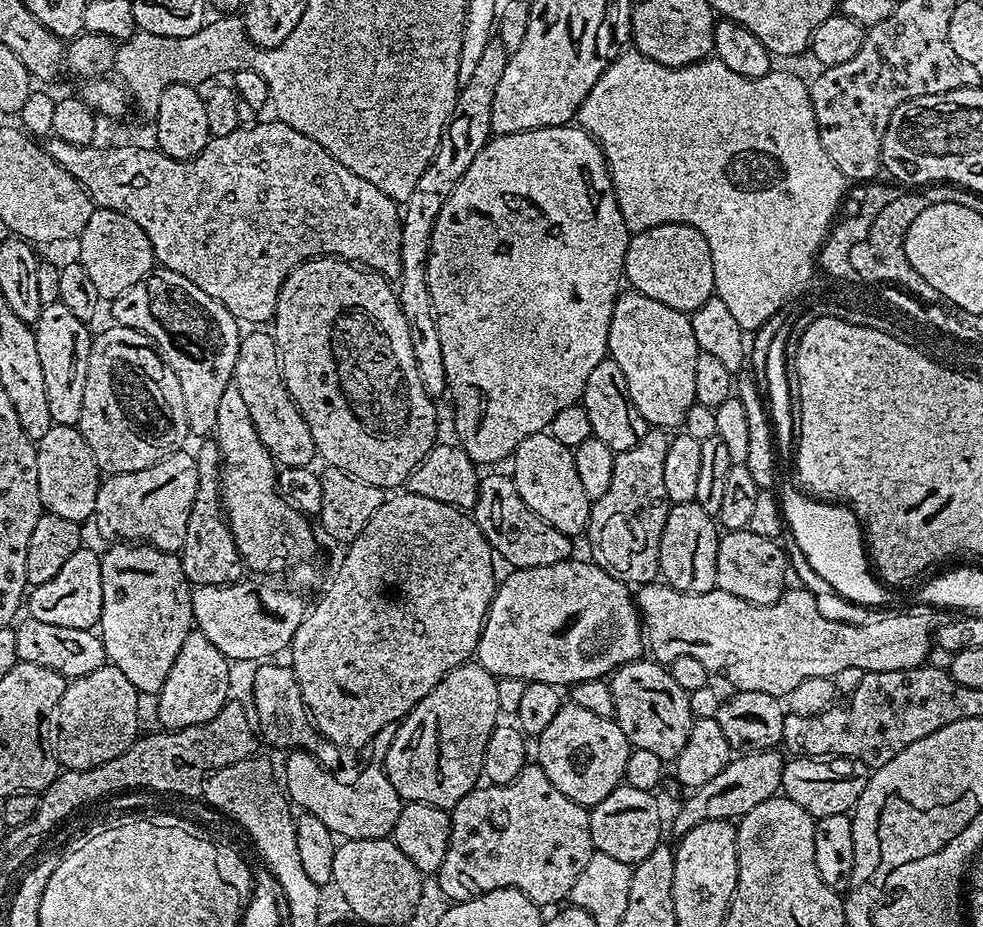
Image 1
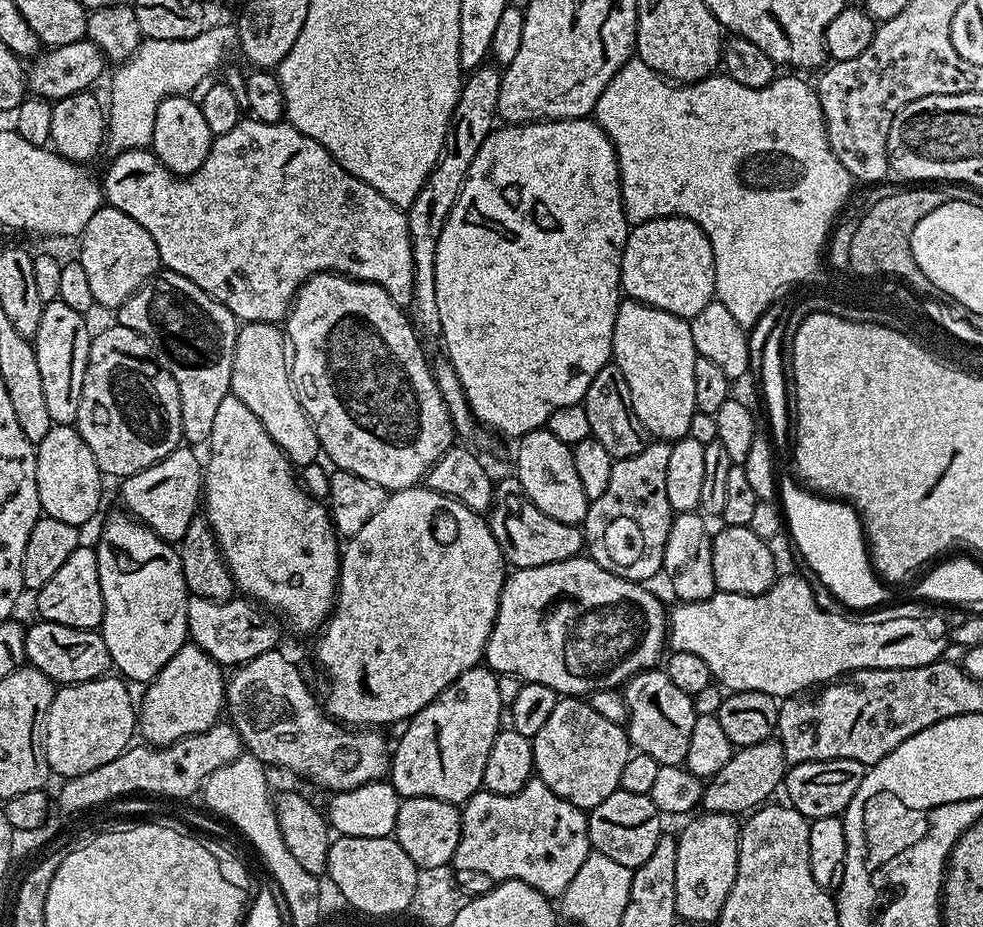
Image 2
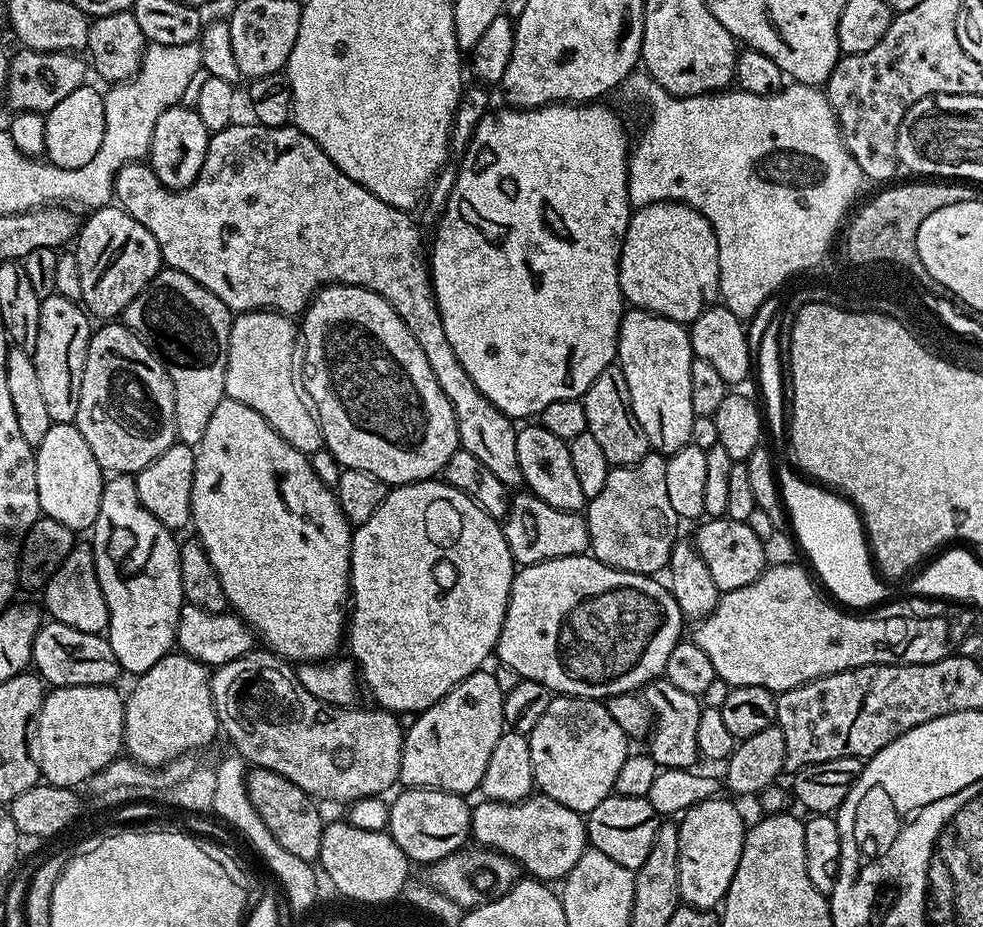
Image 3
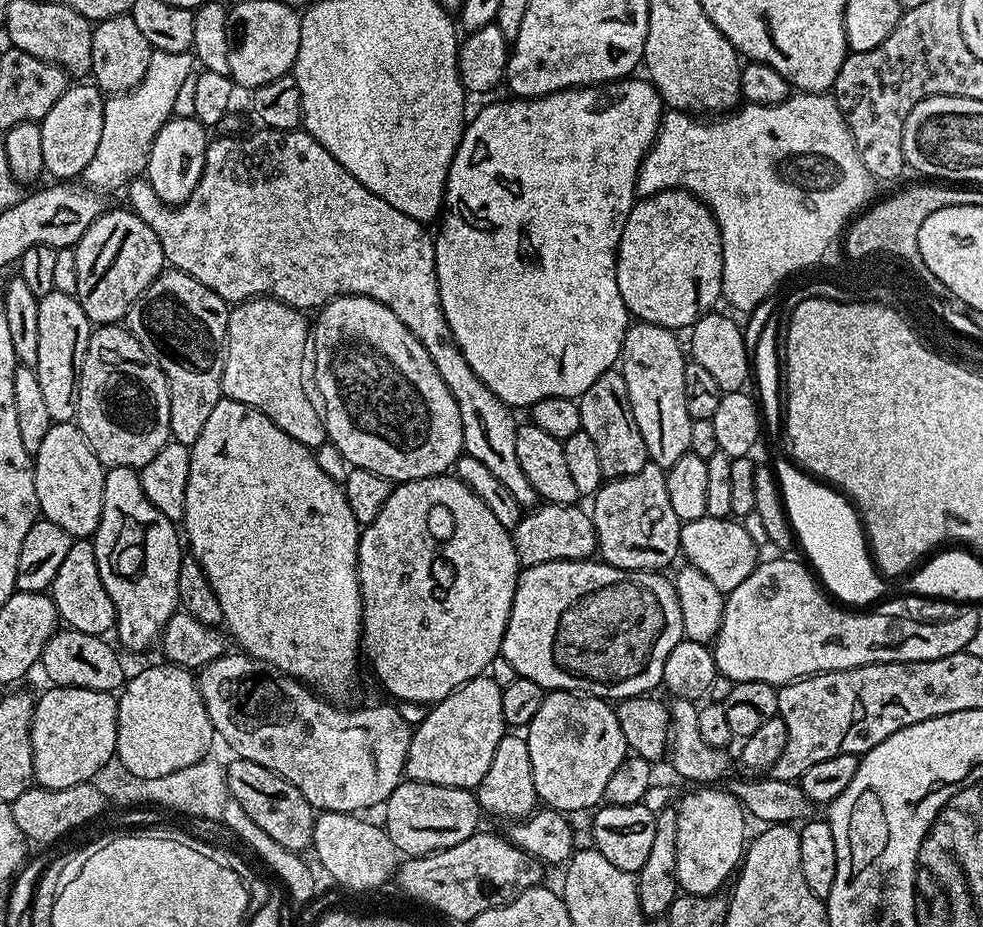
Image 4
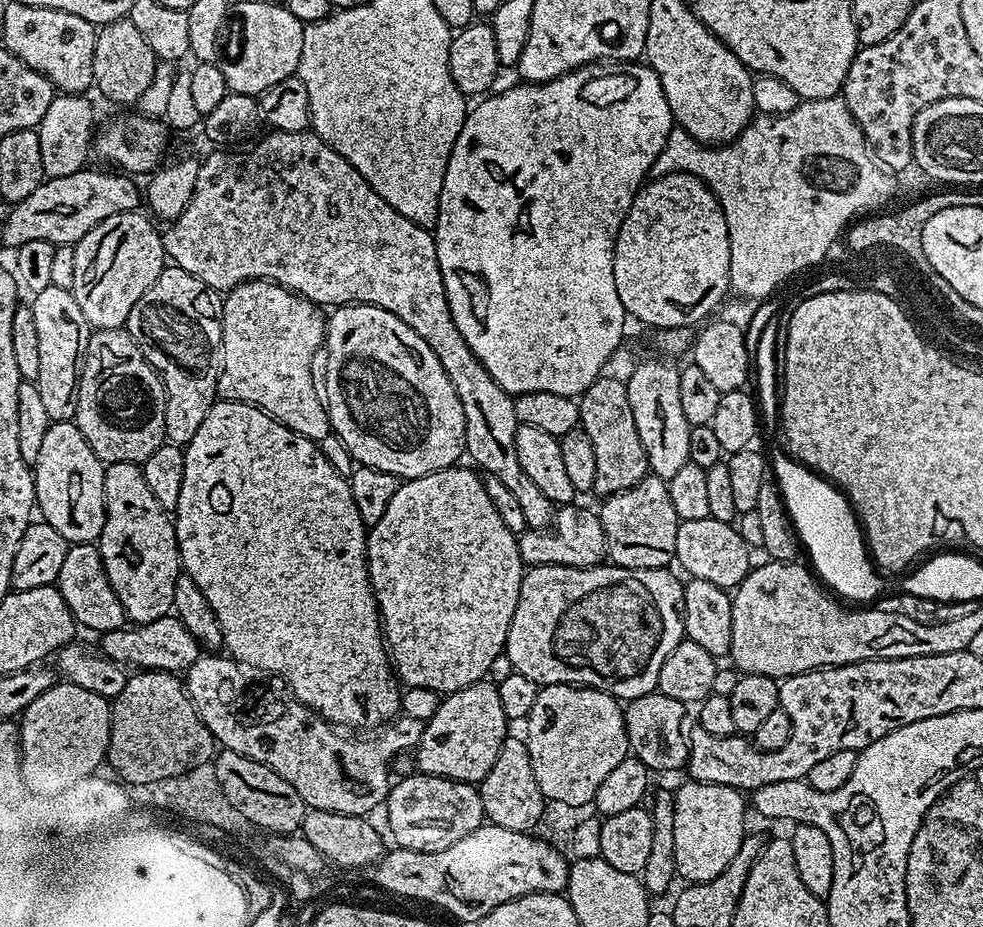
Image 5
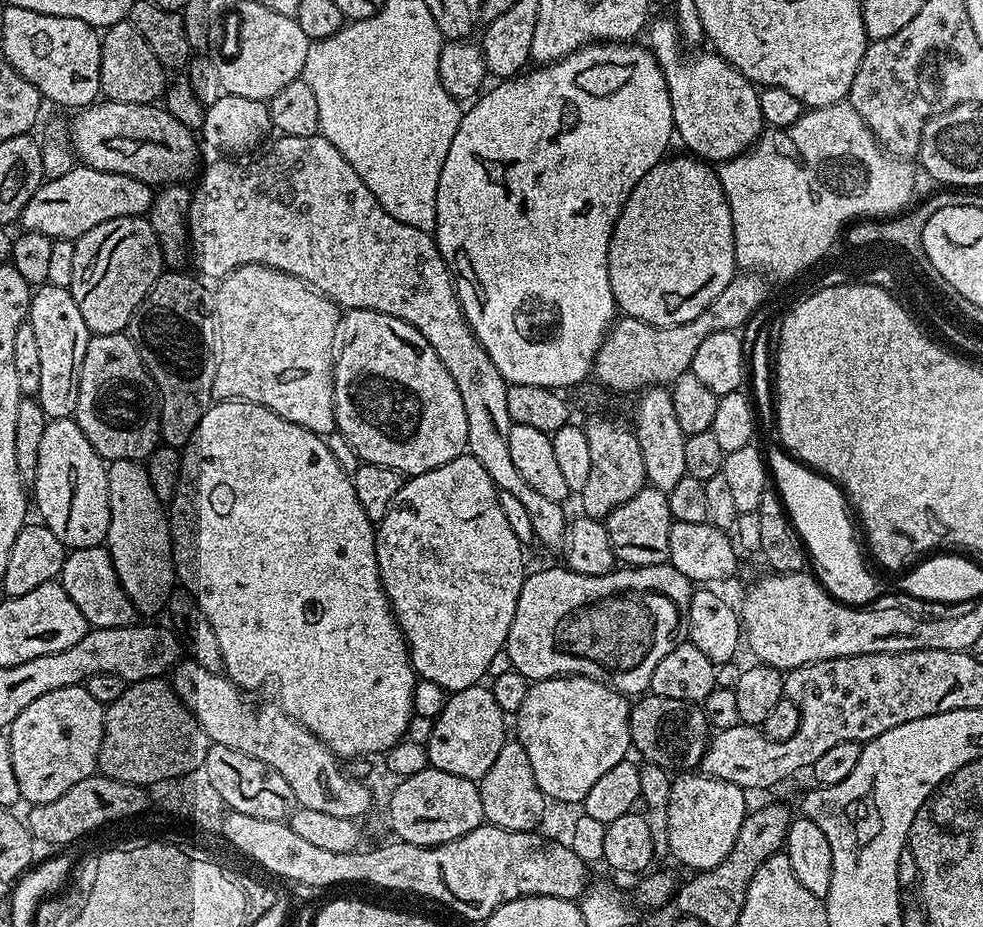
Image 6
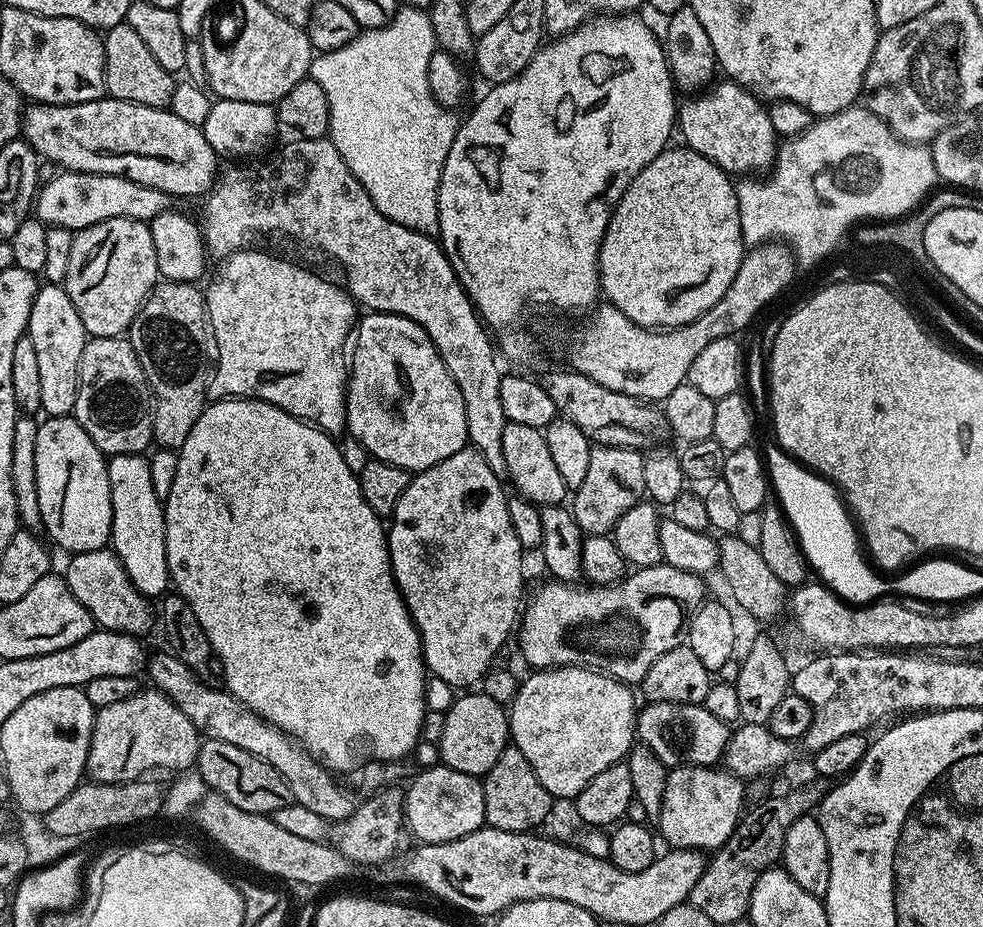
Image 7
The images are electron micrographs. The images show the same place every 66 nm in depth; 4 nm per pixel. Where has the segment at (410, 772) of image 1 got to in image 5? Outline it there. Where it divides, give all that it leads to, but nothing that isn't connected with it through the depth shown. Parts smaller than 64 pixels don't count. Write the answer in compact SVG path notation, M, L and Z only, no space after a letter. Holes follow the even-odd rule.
M490 682L471 684L443 697L437 713L424 725L420 743L414 749L416 764L425 776L441 776L479 785L490 774L498 750L510 732L510 721L502 714L496 684Z

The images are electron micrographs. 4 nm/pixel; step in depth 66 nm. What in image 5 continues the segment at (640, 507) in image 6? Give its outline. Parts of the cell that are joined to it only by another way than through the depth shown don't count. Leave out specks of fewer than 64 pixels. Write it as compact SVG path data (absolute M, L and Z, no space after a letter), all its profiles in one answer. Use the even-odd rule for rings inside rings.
M651 474L639 480L630 490L622 490L618 494L607 497L599 505L602 530L606 530L608 543L608 560L618 568L668 568L676 555L674 542L678 539L678 526L680 519L674 514L674 505L670 502L668 485L665 481Z

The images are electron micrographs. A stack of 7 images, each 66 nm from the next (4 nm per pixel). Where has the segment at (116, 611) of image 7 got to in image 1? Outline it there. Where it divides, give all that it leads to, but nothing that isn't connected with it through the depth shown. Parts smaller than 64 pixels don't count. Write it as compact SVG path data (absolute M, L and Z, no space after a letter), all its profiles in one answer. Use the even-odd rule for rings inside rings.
M82 546L62 565L62 570L50 578L50 582L35 585L26 596L26 612L38 622L50 622L50 626L95 629L102 614L102 566L101 553Z

